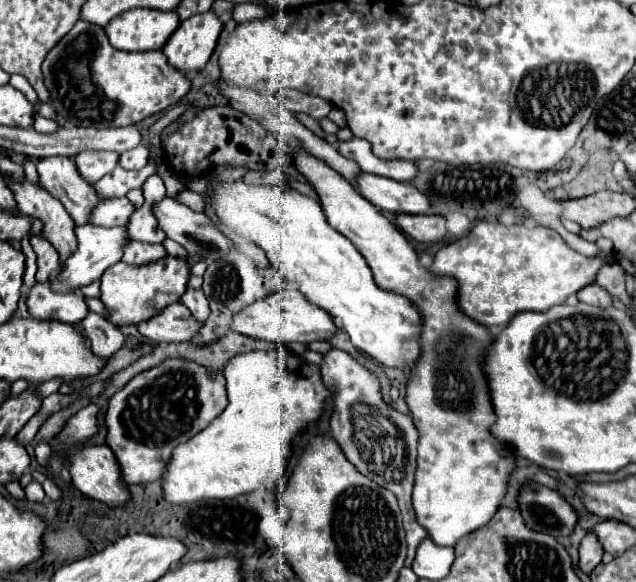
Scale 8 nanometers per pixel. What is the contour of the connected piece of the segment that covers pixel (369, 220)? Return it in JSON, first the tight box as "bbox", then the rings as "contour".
{"bbox":[293,150,515,546],"contour":[[[293,150],[293,164],[299,174],[305,176],[309,186],[317,192],[323,214],[327,222],[349,238],[355,248],[365,256],[367,264],[375,274],[375,282],[379,286],[387,286],[387,290],[395,290],[411,302],[419,304],[423,310],[423,358],[419,358],[419,366],[415,368],[415,378],[409,378],[407,384],[407,404],[413,416],[413,422],[419,430],[419,456],[417,456],[417,470],[415,470],[415,484],[413,484],[413,510],[417,522],[427,530],[427,536],[437,546],[455,546],[459,538],[471,534],[479,526],[485,526],[499,508],[507,492],[507,482],[511,470],[515,468],[515,460],[511,458],[511,448],[497,442],[489,434],[491,422],[495,422],[495,414],[489,404],[487,394],[487,380],[481,372],[481,362],[485,348],[489,346],[491,332],[485,326],[469,322],[469,318],[457,308],[455,292],[457,284],[453,278],[443,276],[437,278],[431,270],[421,268],[419,256],[415,254],[409,240],[383,216],[371,202],[363,200],[363,196],[333,168],[329,168],[323,160],[315,158],[307,150]]]}

